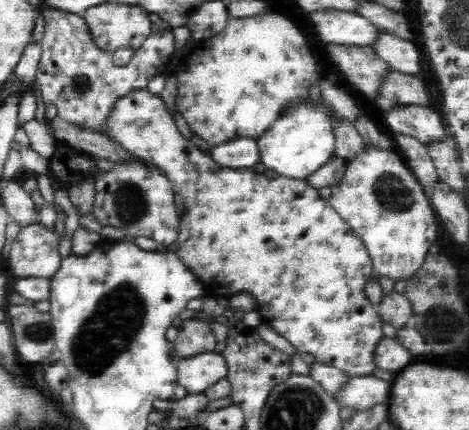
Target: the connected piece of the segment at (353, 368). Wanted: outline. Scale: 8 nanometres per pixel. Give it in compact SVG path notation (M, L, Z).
M146 90L135 91L129 95L125 95L123 98L119 98L114 103L109 118L106 119L106 125L108 125L106 127L106 136L109 139L114 139L131 155L135 155L155 165L161 173L167 176L167 179L171 182L173 192L181 197L181 203L187 209L187 213L181 219L181 233L177 237L179 238L179 241L177 241L177 255L183 260L187 269L191 269L191 273L195 275L195 278L203 284L204 293L207 297L230 297L236 293L249 292L257 300L257 303L261 303L258 312L263 315L265 324L271 325L298 352L309 352L317 362L331 364L333 367L346 372L349 377L361 377L372 373L376 368L374 366L374 349L383 337L381 330L383 323L377 307L367 299L365 294L365 285L371 277L373 264L371 263L371 258L367 253L366 247L362 243L362 239L358 235L355 235L351 226L343 221L343 218L336 213L334 207L331 207L328 201L321 198L317 189L311 187L311 184L308 184L306 180L289 179L283 176L277 177L277 179L267 179L265 174L257 173L249 167L219 167L214 162L214 159L211 159L209 152L202 152L199 147L193 145L192 141L189 143L189 141L185 141L179 135L175 121L167 113L167 109L163 105L163 100L160 97L155 97L155 95L152 95Z

